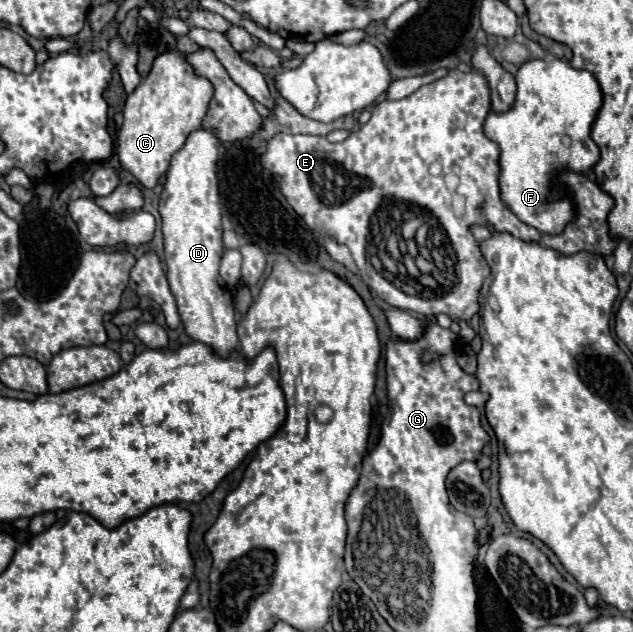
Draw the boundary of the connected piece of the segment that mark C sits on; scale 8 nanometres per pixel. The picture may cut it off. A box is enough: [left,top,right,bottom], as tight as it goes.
[116,52,214,188]

